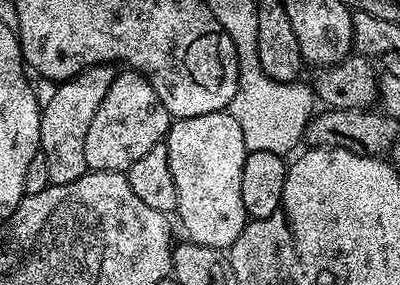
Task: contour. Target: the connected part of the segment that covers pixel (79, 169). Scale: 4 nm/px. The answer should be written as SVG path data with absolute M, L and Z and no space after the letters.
M113 64L93 65L80 71L75 77L61 82L50 98L45 98L41 106L40 151L44 155L44 164L48 166L48 179L51 185L63 185L80 179L88 172L84 159L84 138L88 135L88 123L96 115L108 87L112 87L116 69Z

